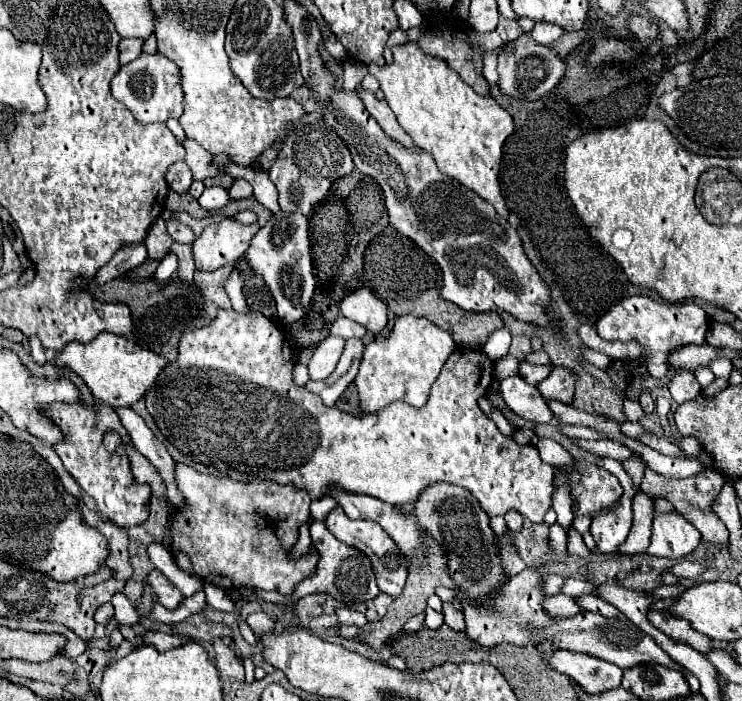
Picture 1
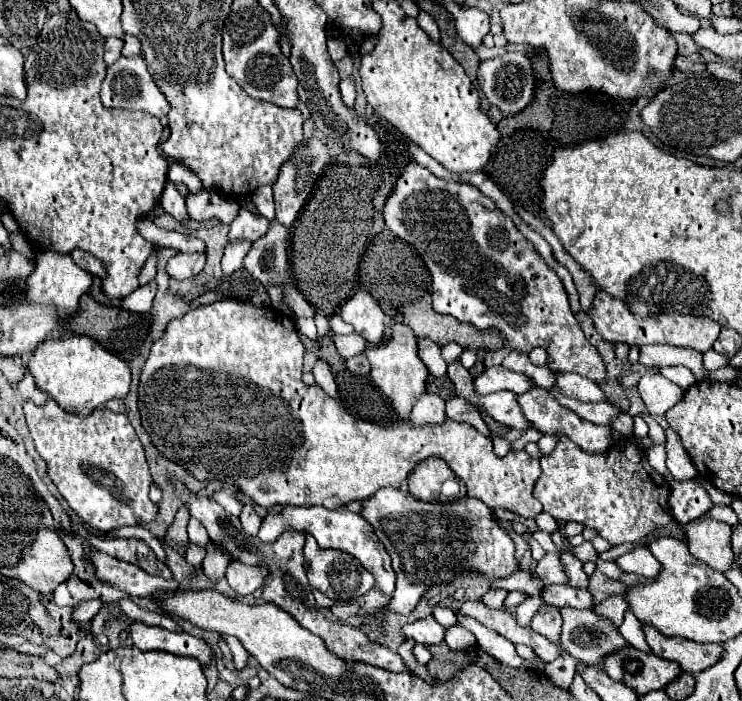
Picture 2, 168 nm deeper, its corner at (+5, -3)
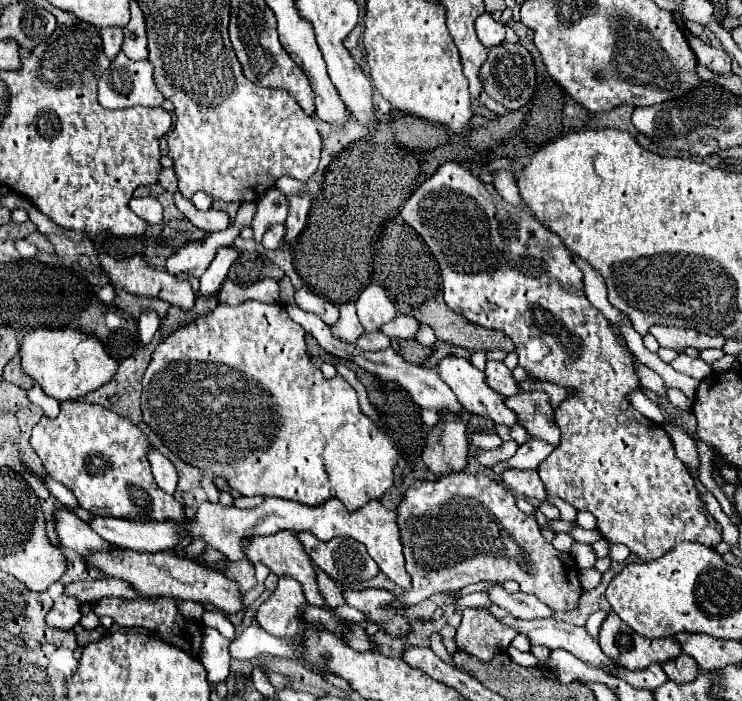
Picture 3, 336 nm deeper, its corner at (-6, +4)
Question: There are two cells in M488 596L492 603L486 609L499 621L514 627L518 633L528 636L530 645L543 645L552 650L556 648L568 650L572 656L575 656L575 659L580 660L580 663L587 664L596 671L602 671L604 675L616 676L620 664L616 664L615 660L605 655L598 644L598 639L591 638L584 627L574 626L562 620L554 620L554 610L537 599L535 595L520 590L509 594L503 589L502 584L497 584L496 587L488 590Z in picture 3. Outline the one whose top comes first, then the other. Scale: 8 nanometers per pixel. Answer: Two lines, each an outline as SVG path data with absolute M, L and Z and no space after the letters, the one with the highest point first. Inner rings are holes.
M497 584L496 587L489 589L488 596L492 603L503 608L518 620L551 619L554 615L554 610L537 599L535 595L520 590L509 594L503 589L502 584Z
M491 603L486 609L499 621L514 627L518 630L518 633L528 636L530 645L543 645L552 650L556 650L556 648L568 650L572 656L575 656L575 659L580 660L580 663L587 664L588 667L596 669L596 671L602 671L604 675L616 676L620 664L616 664L615 660L611 660L611 657L605 655L598 644L598 639L591 638L584 627L574 626L571 623L562 622L562 620L554 620L554 618L518 620L504 611L503 608L496 606L495 603Z

